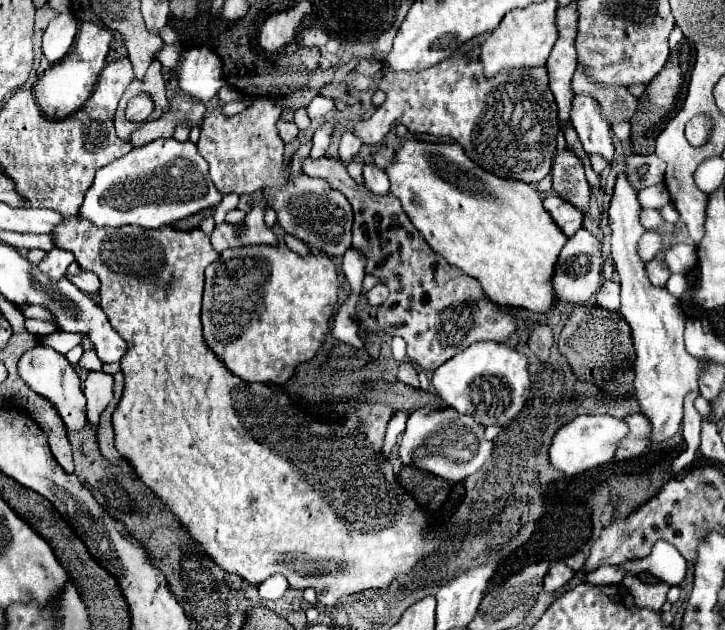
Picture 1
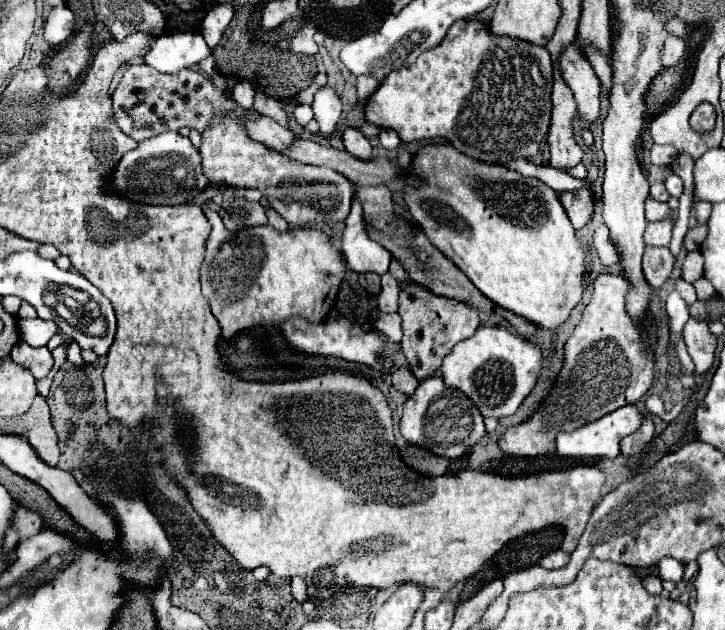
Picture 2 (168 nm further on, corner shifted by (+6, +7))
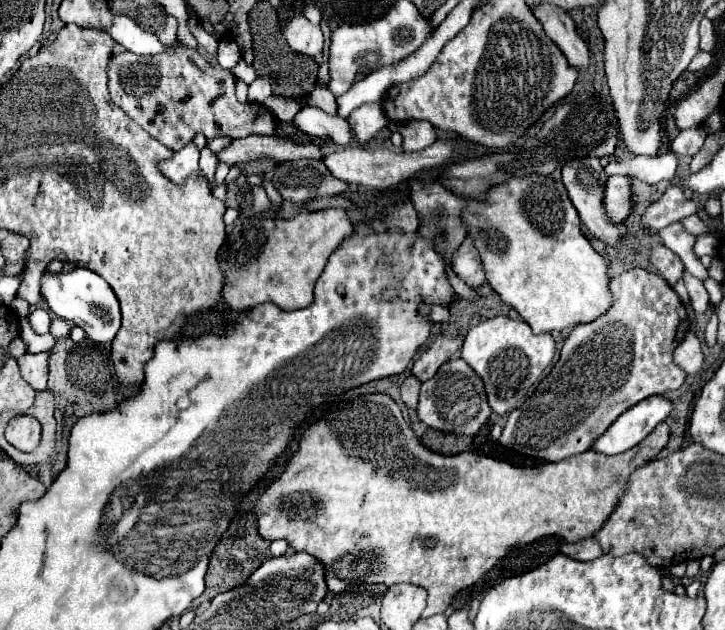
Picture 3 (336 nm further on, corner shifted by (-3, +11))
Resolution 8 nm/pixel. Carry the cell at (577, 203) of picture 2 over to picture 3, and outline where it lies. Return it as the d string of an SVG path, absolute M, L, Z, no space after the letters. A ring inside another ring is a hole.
M609 176L605 190L605 208L611 222L627 220L633 212L633 188L629 176Z

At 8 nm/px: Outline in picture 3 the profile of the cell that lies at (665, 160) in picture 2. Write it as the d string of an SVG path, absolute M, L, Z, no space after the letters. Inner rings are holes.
M703 126L699 128L687 128L687 130L681 130L679 136L671 142L671 150L677 154L677 156L695 156L701 148L703 148L703 142L707 138L707 132Z

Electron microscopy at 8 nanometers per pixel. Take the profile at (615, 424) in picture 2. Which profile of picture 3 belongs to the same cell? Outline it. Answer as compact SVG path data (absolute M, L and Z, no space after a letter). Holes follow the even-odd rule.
M649 396L647 400L635 404L619 416L611 428L593 444L593 450L603 454L621 454L633 446L637 446L643 438L647 438L657 424L665 422L673 412L673 402L665 396Z

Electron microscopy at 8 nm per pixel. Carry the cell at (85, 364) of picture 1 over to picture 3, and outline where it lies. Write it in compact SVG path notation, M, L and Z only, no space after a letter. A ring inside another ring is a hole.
M49 352L25 354L25 356L19 356L17 358L21 376L35 390L47 390L47 358L49 358Z

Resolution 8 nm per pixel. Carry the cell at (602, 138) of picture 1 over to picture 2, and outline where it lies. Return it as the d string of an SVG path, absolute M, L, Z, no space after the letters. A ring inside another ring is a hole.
M570 46L560 56L562 78L574 92L578 114L586 126L592 126L600 118L600 80L596 78L590 62Z

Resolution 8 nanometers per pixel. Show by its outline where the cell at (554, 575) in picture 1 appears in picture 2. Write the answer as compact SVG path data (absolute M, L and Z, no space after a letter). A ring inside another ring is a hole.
M556 550L556 552L550 552L548 556L544 556L544 558L540 560L540 566L542 566L542 568L548 568L548 570L558 570L558 568L566 566L568 560L570 560L570 556L568 556L566 552Z

